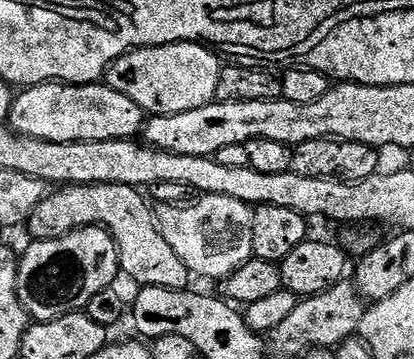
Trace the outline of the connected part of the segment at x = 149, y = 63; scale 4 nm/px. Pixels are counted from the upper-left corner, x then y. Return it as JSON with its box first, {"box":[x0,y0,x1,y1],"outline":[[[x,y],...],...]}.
{"box":[103,41,223,117],"outline":[[[180,41],[174,45],[153,45],[150,49],[133,49],[110,65],[103,81],[115,91],[119,91],[119,95],[125,95],[127,99],[131,99],[131,103],[138,105],[147,115],[158,117],[159,115],[179,115],[183,111],[195,111],[217,100],[223,61],[213,53],[216,52],[212,48],[195,41]]]}

